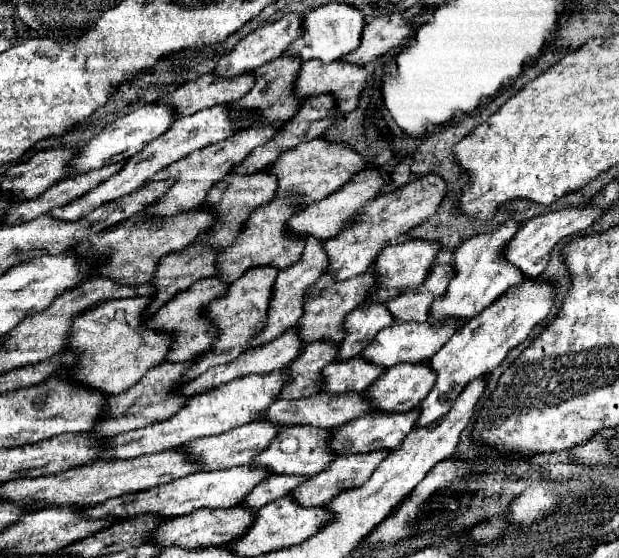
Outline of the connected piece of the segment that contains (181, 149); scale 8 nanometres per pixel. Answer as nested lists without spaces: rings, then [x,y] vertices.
[[[225,104],[199,110],[187,118],[179,118],[179,120],[175,120],[175,126],[171,126],[171,130],[167,130],[167,134],[161,134],[159,138],[155,138],[155,142],[151,142],[151,146],[145,146],[143,154],[135,154],[135,158],[131,158],[131,162],[123,164],[125,168],[119,170],[119,174],[113,174],[107,182],[95,186],[95,190],[89,190],[87,194],[83,194],[83,198],[77,198],[75,202],[69,202],[67,206],[55,208],[53,212],[49,212],[49,216],[55,220],[63,220],[63,222],[77,222],[79,218],[85,218],[91,210],[95,210],[95,206],[101,206],[103,202],[113,202],[115,198],[123,198],[123,196],[131,194],[133,190],[141,188],[147,178],[151,178],[159,170],[167,168],[169,164],[177,162],[179,158],[185,158],[187,154],[191,154],[203,146],[221,142],[223,138],[231,136],[237,126],[239,126],[239,122],[231,120]]]

